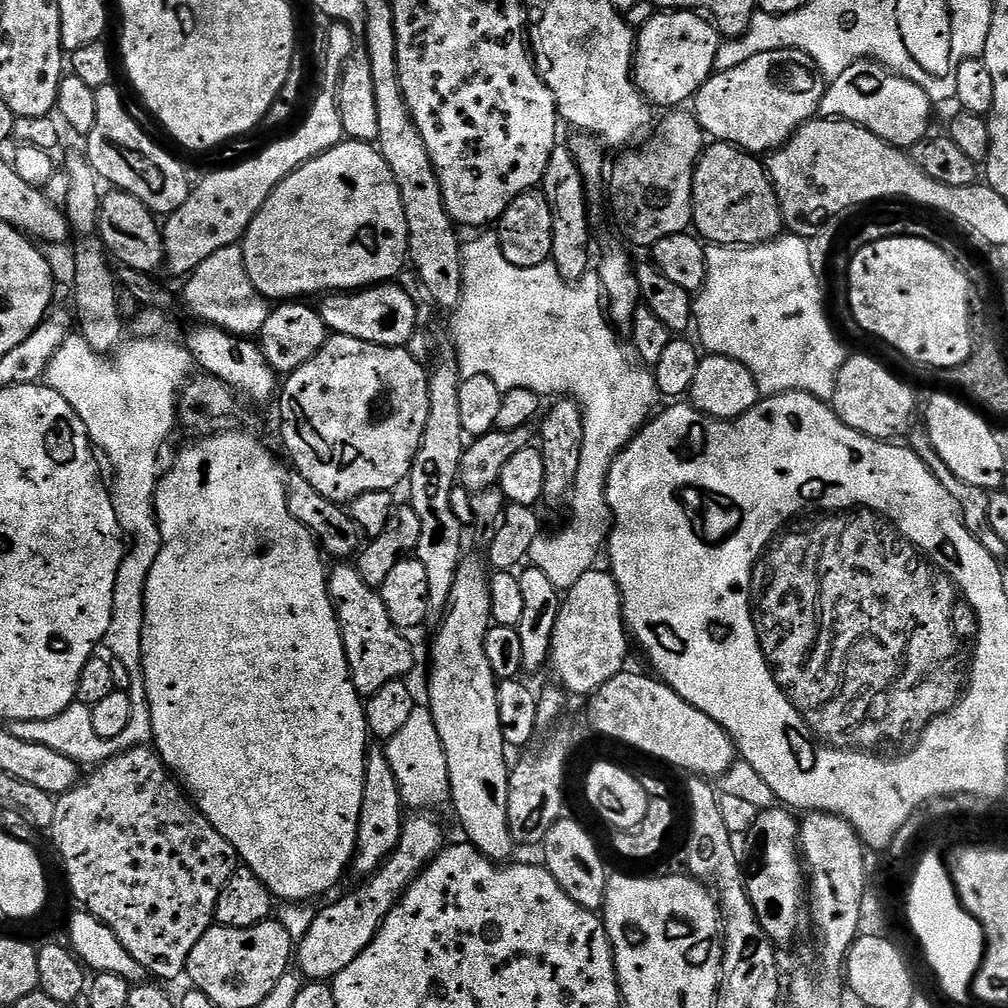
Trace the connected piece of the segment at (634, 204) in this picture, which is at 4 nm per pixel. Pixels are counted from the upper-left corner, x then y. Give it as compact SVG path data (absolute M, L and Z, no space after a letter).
M676 110L660 132L641 149L622 157L608 178L608 204L623 236L632 244L651 248L662 238L687 231L692 224L693 174L706 147L706 134L693 113Z

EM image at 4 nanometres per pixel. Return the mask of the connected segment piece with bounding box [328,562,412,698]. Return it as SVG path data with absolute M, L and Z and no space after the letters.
M348 562L335 565L328 574L328 593L336 606L336 616L340 619L340 633L344 639L344 649L348 659L348 669L361 698L378 694L388 682L407 677L412 668L412 648L403 631L390 622L386 606L377 589L362 582L355 566Z

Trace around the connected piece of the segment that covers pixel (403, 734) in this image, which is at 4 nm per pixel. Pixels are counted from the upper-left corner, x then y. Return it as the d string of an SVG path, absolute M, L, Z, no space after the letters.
M417 706L414 714L410 714L406 726L402 726L394 738L386 741L384 753L390 762L390 770L394 770L394 778L398 778L400 797L409 809L428 810L424 808L440 808L449 803L450 774L446 766L446 754L442 750L442 738L438 738L438 726L434 726L431 708Z

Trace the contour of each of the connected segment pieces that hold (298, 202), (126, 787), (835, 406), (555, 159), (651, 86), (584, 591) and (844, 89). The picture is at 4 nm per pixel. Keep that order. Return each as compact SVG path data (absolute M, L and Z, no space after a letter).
M345 139L329 152L314 157L306 162L296 172L291 172L273 192L268 196L268 201L258 210L258 214L250 222L248 231L242 241L244 249L244 268L248 271L250 282L262 295L267 296L272 302L292 302L297 298L312 298L315 292L319 294L339 294L342 292L353 293L357 290L371 288L377 284L392 282L396 275L403 270L408 260L408 227L406 214L402 206L402 198L398 194L398 182L394 182L394 174L390 174L390 166L386 166L386 158L382 158L376 144L364 144L361 140Z
M155 747L131 748L120 752L117 756L105 760L93 772L96 773L89 780L87 777L75 788L71 788L69 792L65 792L63 796L59 797L54 810L54 822L50 835L52 835L53 842L56 843L57 850L60 851L60 860L64 863L65 874L68 875L68 888L72 891L73 898L80 903L77 905L83 906L90 915L96 916L108 926L118 941L122 942L127 953L145 967L149 977L155 978L157 981L176 980L179 976L185 975L190 950L194 950L194 946L198 946L198 938L202 938L202 934L206 934L206 930L213 927L218 894L222 894L222 886L226 886L226 882L235 874L238 867L236 851L234 846L230 846L230 842L226 842L226 838L222 838L222 834L218 834L218 830L214 830L214 826L210 826L208 819L200 813L200 809L189 799L183 787L165 768Z
M849 355L836 373L836 389L830 407L843 424L858 430L863 436L891 441L909 431L908 423L916 412L916 396L878 361L868 356Z
M557 146L552 151L546 174L542 181L544 197L550 202L554 218L554 242L552 243L551 263L556 265L558 274L569 282L575 282L589 275L588 268L588 191L584 188L582 170L574 162L571 147Z
M660 10L652 15L656 16L638 28L634 79L649 105L672 110L689 103L712 77L722 37L715 23L696 10Z
M594 566L574 586L567 589L560 605L558 622L554 622L554 638L552 639L552 654L550 657L550 669L557 676L559 687L565 693L573 697L591 697L610 678L614 678L619 672L625 671L628 660L628 644L630 645L630 633L624 623L624 599L620 593L618 582L612 576L611 571L603 567Z
M859 60L850 66L850 70L846 70L846 74L825 87L819 115L830 120L857 124L887 144L901 150L912 150L929 135L932 108L934 101L926 94L926 90L922 90L922 86L902 78L897 72L892 72L874 60Z

